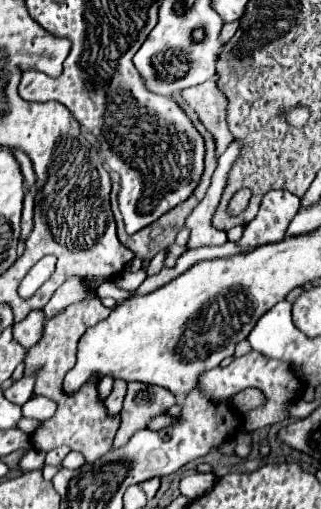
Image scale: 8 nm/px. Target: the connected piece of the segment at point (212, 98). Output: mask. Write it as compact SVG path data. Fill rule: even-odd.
M216 78L206 80L198 86L186 88L180 92L184 102L194 108L200 122L206 130L214 136L216 142L216 156L220 158L222 152L232 144L232 134L226 126L226 96L216 88Z

